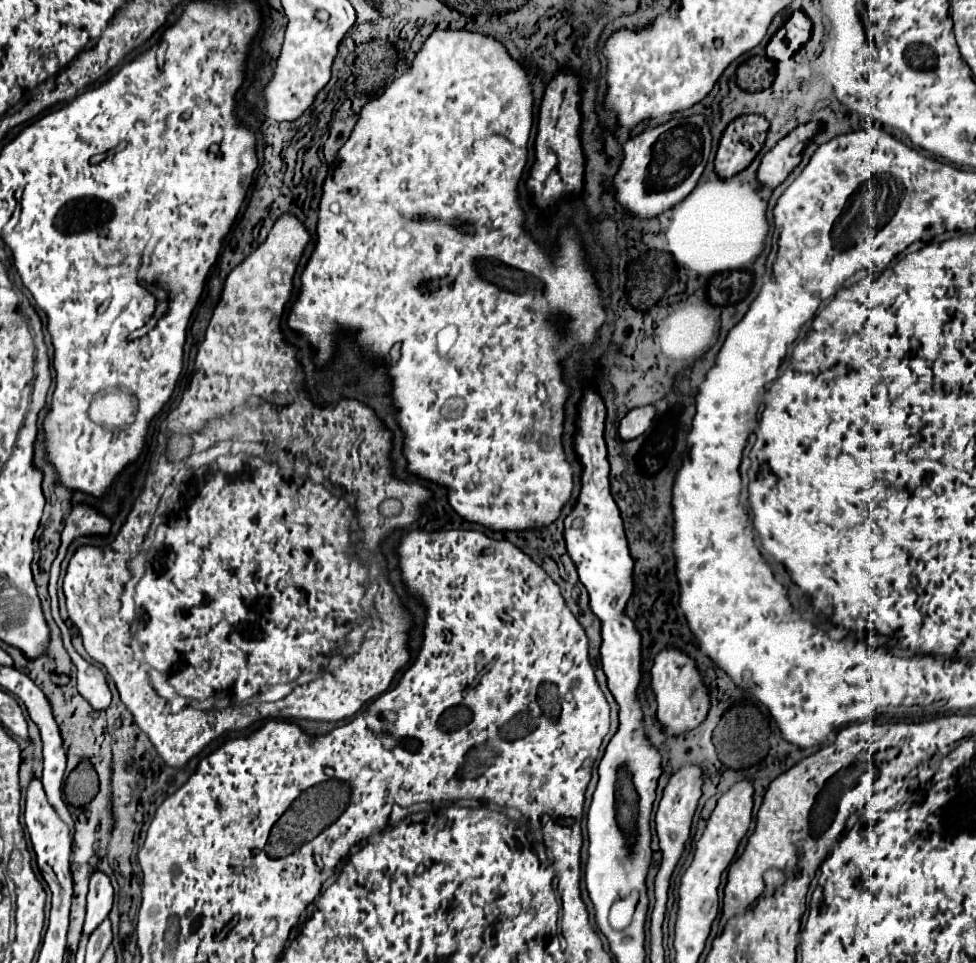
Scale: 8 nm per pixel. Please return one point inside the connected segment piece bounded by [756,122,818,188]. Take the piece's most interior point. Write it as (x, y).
(780, 161)

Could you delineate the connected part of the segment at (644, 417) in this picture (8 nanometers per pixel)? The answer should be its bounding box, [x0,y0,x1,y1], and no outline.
[618,406,656,440]

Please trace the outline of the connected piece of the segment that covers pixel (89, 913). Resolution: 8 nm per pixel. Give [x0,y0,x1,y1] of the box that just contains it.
[84,870,114,934]

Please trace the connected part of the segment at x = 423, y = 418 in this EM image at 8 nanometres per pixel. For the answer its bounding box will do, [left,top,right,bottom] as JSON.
[288,30,606,530]

